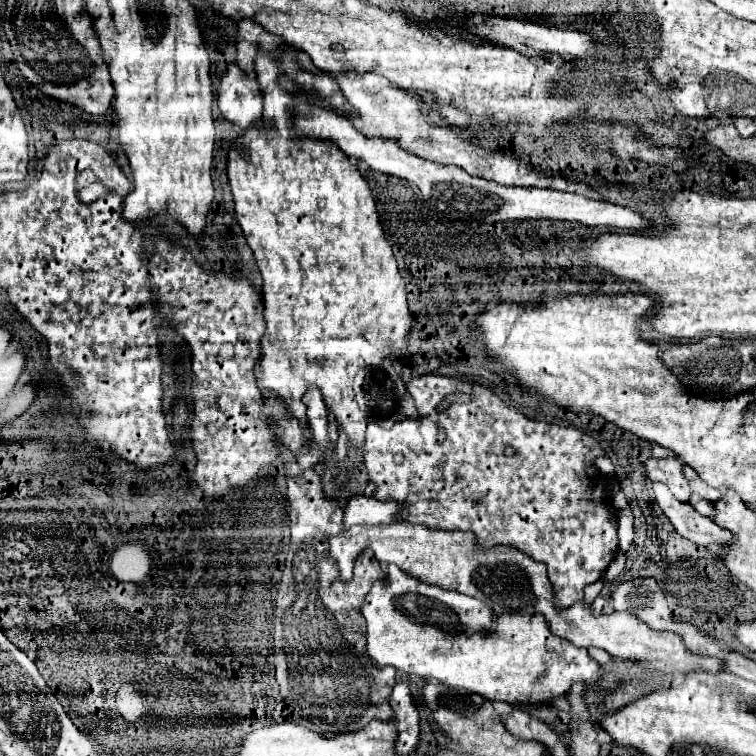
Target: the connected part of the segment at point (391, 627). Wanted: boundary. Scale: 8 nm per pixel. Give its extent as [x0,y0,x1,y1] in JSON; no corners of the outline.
[360,564,624,706]

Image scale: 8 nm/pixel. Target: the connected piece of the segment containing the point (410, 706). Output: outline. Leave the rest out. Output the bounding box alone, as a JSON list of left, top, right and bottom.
[390,678,420,754]

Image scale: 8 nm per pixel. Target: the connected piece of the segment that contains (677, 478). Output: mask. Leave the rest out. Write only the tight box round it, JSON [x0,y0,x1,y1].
[646,458,692,502]

